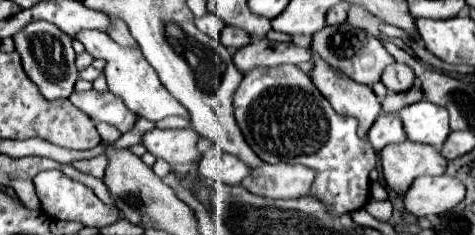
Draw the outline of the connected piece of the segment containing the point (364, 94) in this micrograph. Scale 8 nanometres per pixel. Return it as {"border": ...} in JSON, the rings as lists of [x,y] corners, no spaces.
{"border":[[[316,56],[316,64],[314,64],[310,78],[338,114],[358,118],[358,122],[360,122],[358,136],[362,140],[366,140],[368,130],[372,128],[374,120],[378,118],[378,114],[382,110],[372,88],[354,82],[352,78],[344,76],[342,72],[336,72],[330,64],[326,64],[318,56]]]}

